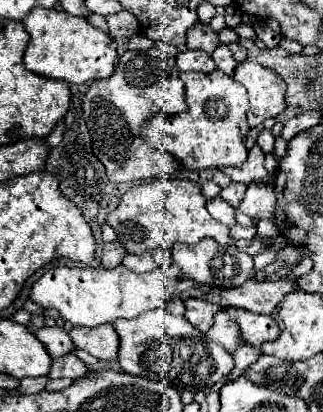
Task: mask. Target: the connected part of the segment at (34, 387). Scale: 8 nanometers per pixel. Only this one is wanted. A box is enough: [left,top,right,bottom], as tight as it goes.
[19,375,51,393]

